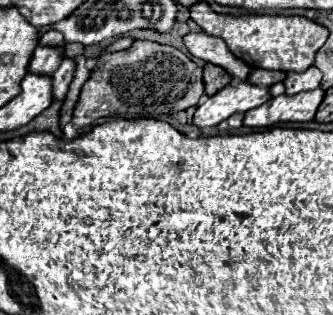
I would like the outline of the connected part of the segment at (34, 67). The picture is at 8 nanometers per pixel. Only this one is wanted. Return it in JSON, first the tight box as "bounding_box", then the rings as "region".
{"bounding_box":[28,47,62,77],"region":[[[36,47],[32,61],[28,65],[28,73],[50,77],[60,67],[60,61],[62,61],[62,55],[56,47]]]}

